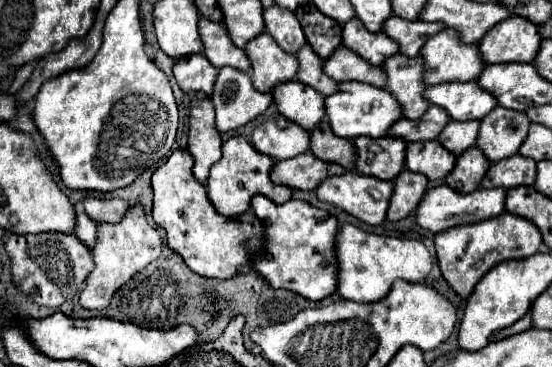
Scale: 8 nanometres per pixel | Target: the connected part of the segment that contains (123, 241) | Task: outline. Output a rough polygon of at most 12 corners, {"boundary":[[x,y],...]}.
{"boundary":[[141,204],[97,224],[95,270],[79,302],[103,310],[157,260],[163,240]]}

